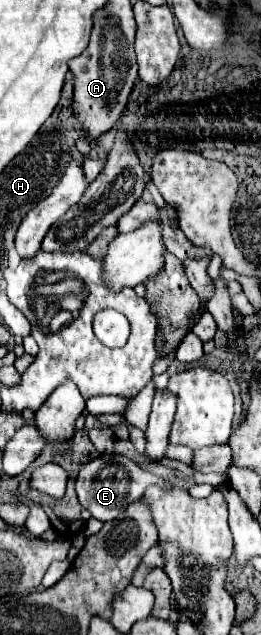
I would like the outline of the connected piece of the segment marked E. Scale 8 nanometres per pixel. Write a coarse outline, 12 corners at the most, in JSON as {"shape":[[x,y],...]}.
{"shape":[[100,456],[76,478],[80,504],[114,520],[148,486],[170,488],[126,456]]}

